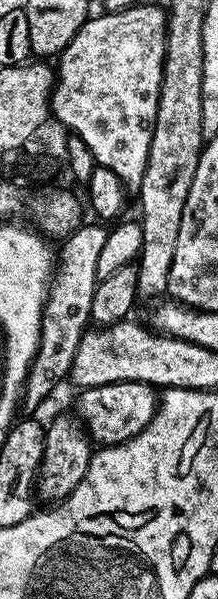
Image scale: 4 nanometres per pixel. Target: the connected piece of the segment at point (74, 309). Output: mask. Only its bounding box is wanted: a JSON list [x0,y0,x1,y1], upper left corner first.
[21,223,109,414]

